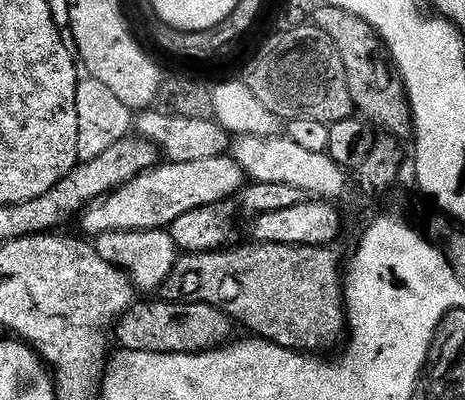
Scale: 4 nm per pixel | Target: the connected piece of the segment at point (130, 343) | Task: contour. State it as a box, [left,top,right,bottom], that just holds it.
[112,302,236,355]

